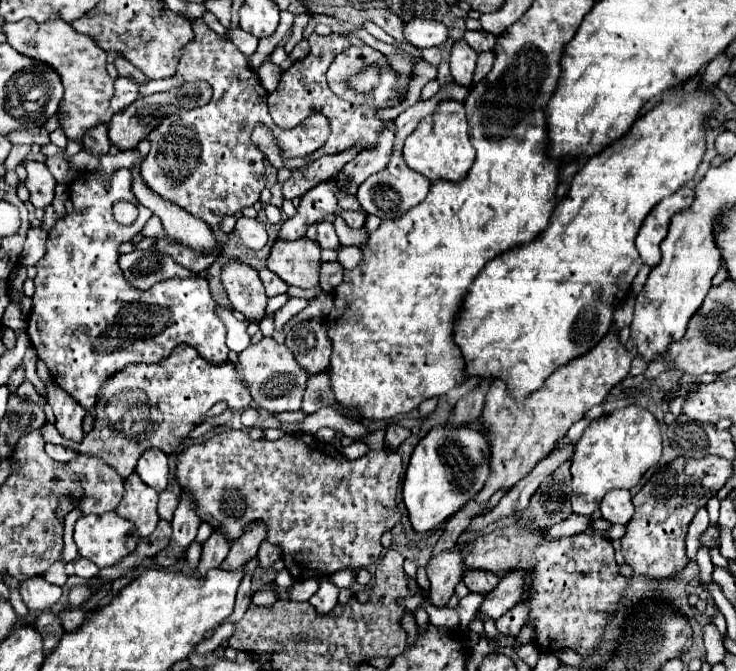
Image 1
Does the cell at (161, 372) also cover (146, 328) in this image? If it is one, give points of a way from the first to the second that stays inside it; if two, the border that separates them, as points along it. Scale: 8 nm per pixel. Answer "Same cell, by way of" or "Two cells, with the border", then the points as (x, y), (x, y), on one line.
Two cells, with the border (107, 381), (131, 364), (161, 363), (182, 345), (193, 347), (198, 352), (198, 355), (201, 355), (206, 361), (215, 365)

